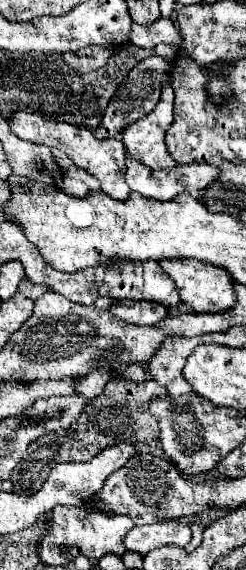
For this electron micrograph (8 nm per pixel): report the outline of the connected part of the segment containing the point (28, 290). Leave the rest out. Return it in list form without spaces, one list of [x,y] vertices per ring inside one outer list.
[[[23,279],[23,283],[19,285],[19,291],[29,299],[39,299],[39,295],[45,295],[49,291],[49,287],[47,285],[35,285],[29,279]]]

